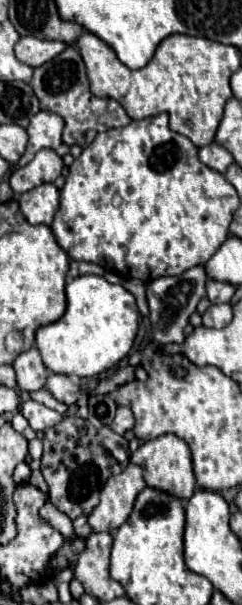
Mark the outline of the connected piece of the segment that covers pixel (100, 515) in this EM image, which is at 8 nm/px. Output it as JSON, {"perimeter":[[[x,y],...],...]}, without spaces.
{"perimeter":[[[129,463],[119,475],[111,475],[101,489],[101,501],[89,515],[93,531],[115,533],[129,517],[135,497],[145,487],[143,471],[139,465]]]}

